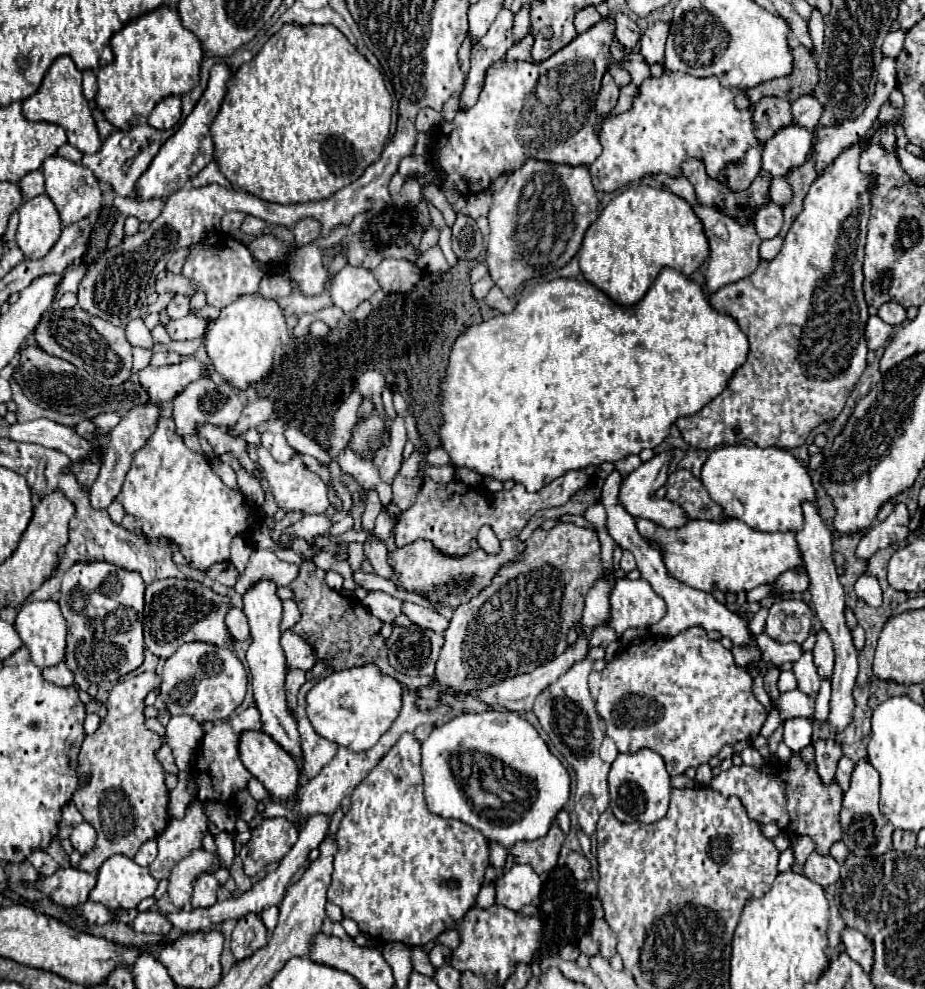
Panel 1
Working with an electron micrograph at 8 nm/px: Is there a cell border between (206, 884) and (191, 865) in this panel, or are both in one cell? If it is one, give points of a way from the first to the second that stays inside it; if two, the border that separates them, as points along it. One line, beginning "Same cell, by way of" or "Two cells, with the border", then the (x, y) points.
Two cells, with the border (190, 906), (191, 899), (193, 896), (194, 882), (196, 882), (198, 876), (201, 876), (203, 873), (206, 872), (213, 872)

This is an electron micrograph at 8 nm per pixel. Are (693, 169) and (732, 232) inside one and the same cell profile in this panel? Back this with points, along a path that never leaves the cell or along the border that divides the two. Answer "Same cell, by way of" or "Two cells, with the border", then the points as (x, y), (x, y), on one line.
Two cells, with the border (683, 175), (694, 187), (698, 204), (714, 208), (714, 210), (729, 216), (741, 225), (752, 223)

